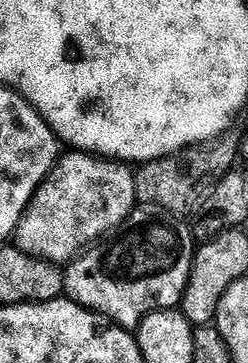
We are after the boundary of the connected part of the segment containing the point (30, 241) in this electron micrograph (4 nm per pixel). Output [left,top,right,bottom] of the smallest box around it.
[18,151,136,263]

